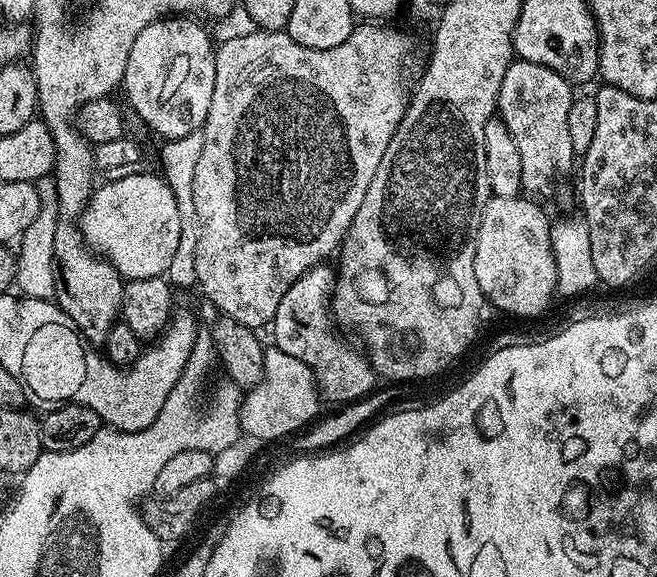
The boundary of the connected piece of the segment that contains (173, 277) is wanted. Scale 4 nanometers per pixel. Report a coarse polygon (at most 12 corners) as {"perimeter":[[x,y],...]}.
{"perimeter":[[203,131],[165,141],[162,174],[174,192],[182,232],[166,278],[195,287],[201,223],[194,173]]}

